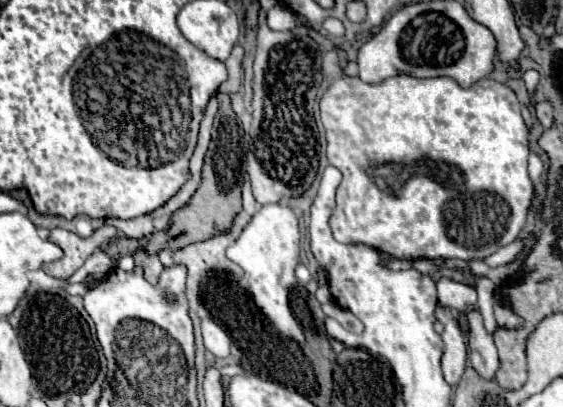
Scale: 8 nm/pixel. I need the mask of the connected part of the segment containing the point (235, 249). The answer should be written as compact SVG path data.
M265 204L227 248L227 256L249 274L249 292L279 334L303 342L301 326L289 310L289 290L295 284L295 266L299 264L299 238L299 218L295 210L287 204Z

